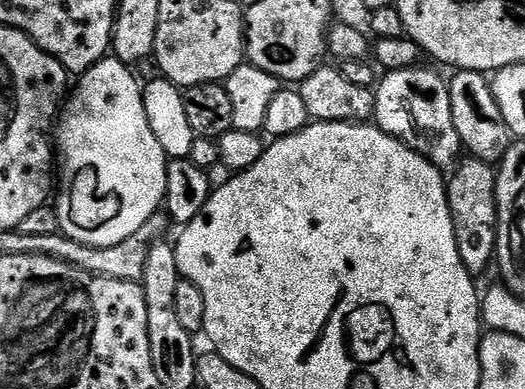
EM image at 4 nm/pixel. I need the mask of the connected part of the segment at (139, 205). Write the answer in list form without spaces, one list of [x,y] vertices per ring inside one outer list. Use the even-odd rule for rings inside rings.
[[[108,55],[102,61],[96,63],[86,73],[78,78],[79,81],[74,82],[73,88],[70,90],[69,96],[66,98],[65,104],[62,106],[63,114],[59,117],[59,126],[53,129],[53,145],[57,150],[57,189],[59,185],[59,194],[54,194],[53,208],[57,219],[59,220],[59,228],[64,237],[71,237],[75,241],[79,241],[83,245],[92,245],[93,247],[113,247],[117,243],[124,241],[129,235],[133,235],[137,228],[137,223],[148,221],[153,212],[151,201],[158,202],[161,197],[161,154],[159,145],[153,139],[153,131],[149,131],[149,119],[145,119],[145,107],[143,106],[143,90],[140,82],[135,82],[135,77],[130,68],[124,65],[113,55]]]

